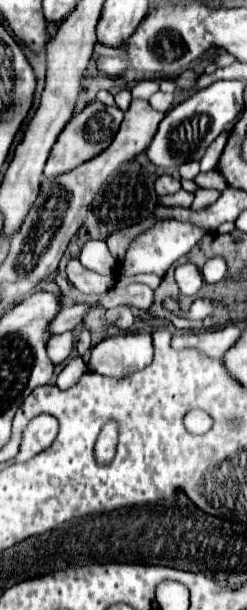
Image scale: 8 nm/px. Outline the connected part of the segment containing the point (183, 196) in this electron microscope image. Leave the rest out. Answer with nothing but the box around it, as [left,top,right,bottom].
[161,189,194,207]

